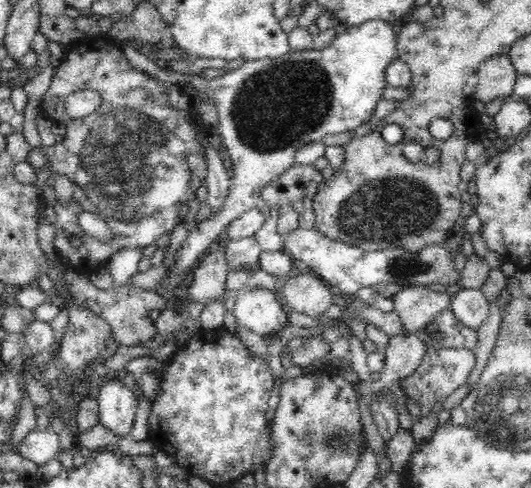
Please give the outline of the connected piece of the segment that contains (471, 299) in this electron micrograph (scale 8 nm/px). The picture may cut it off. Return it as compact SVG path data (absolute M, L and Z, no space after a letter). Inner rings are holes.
M463 288L453 297L450 311L463 325L477 331L489 317L490 303L482 291Z

